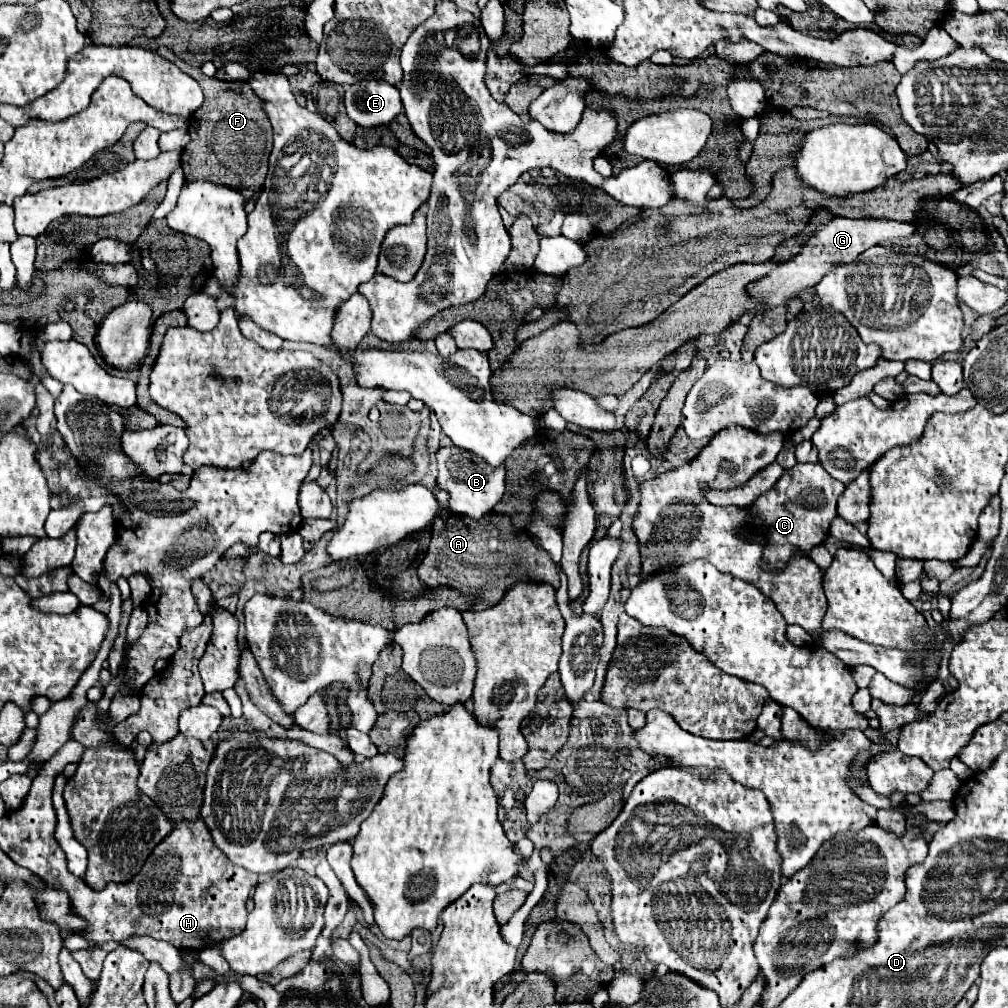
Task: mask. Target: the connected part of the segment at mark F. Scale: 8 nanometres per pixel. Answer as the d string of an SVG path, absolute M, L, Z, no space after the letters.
M185 63L183 71L189 73L201 85L201 91L205 95L203 105L189 119L189 121L193 121L193 125L189 129L191 141L187 143L187 147L181 155L181 167L183 167L185 179L187 181L211 181L215 185L227 185L227 187L233 187L233 189L245 193L247 201L253 201L255 193L259 193L263 189L263 181L265 181L267 165L269 165L269 155L273 149L271 123L267 121L267 115L263 115L259 97L255 97L251 93L251 87L247 83L243 83L239 91L233 91L233 89L223 87L219 79L211 79L207 75L203 75L201 69L197 69L197 67L191 67Z

